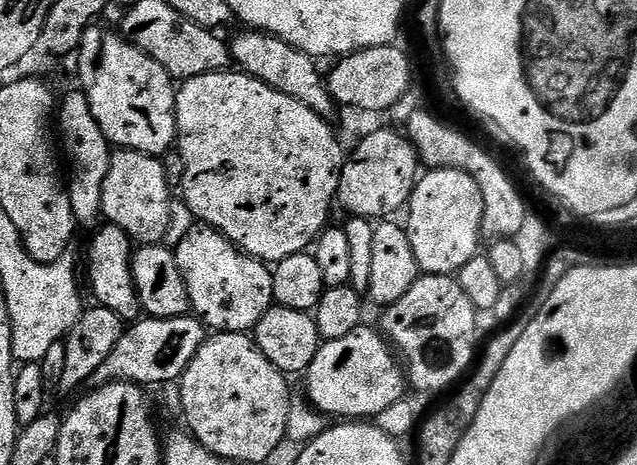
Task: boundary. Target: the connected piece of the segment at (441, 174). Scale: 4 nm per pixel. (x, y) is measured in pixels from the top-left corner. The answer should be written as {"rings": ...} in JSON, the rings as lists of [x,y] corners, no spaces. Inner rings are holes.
{"rings":[[[428,169],[426,173],[416,182],[405,207],[405,229],[423,274],[455,276],[480,253],[484,228],[481,188],[477,188],[477,180],[464,170]]]}

